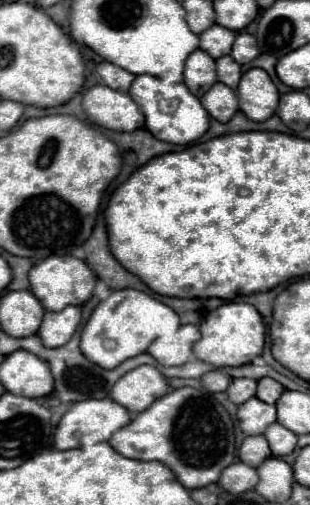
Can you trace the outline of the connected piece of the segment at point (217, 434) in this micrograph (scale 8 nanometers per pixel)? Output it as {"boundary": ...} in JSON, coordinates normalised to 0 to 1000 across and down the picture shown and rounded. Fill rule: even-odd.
{"boundary":[[[571,768],[461,812],[435,832],[377,851],[352,879],[403,907],[506,911],[571,939],[603,966],[655,966],[706,950],[713,931],[758,907],[752,836],[732,812],[668,776],[635,768]]]}

